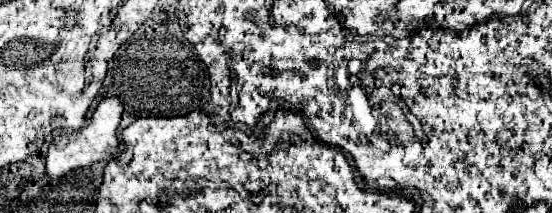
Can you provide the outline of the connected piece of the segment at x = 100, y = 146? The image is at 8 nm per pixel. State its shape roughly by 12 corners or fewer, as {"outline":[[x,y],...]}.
{"outline":[[104,98],[90,124],[54,136],[46,174],[110,160],[118,148],[118,98]]}

